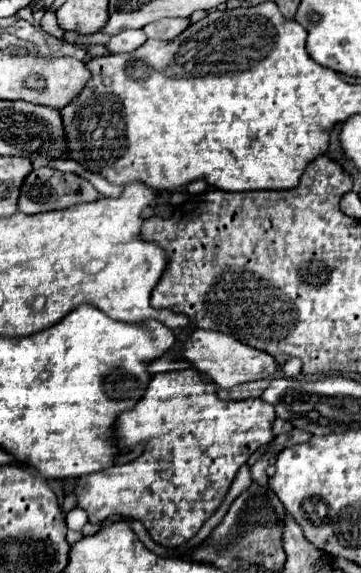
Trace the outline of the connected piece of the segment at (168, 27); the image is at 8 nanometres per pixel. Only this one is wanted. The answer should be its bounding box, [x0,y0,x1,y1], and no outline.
[143,19,189,39]

